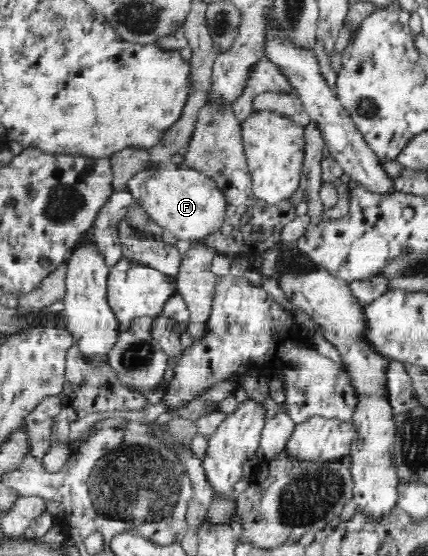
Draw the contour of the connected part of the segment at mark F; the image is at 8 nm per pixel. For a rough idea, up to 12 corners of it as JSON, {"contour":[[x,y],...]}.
{"contour":[[161,165],[126,190],[158,226],[196,244],[226,223],[212,177]]}

